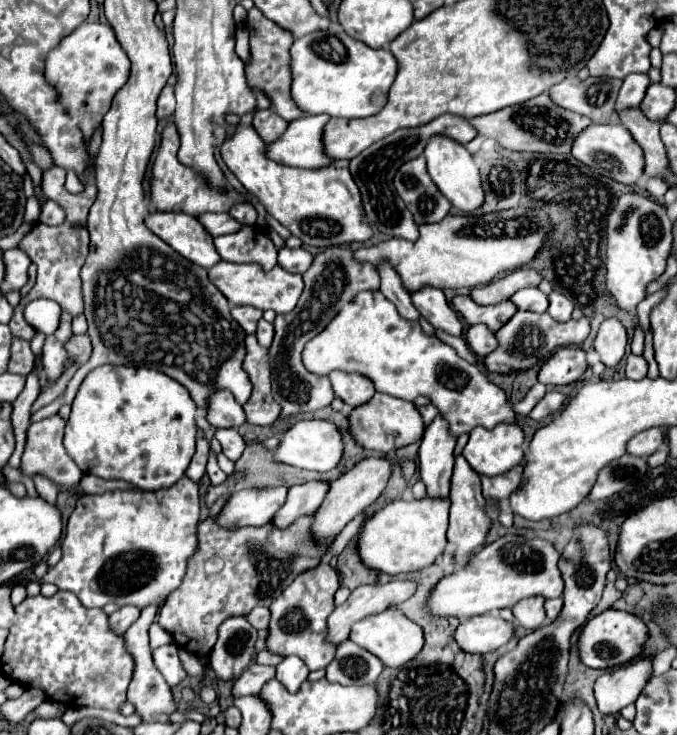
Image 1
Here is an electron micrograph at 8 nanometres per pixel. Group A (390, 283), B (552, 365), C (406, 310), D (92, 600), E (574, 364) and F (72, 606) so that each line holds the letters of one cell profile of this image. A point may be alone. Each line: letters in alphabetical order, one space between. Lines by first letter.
A C
B E
D
F

